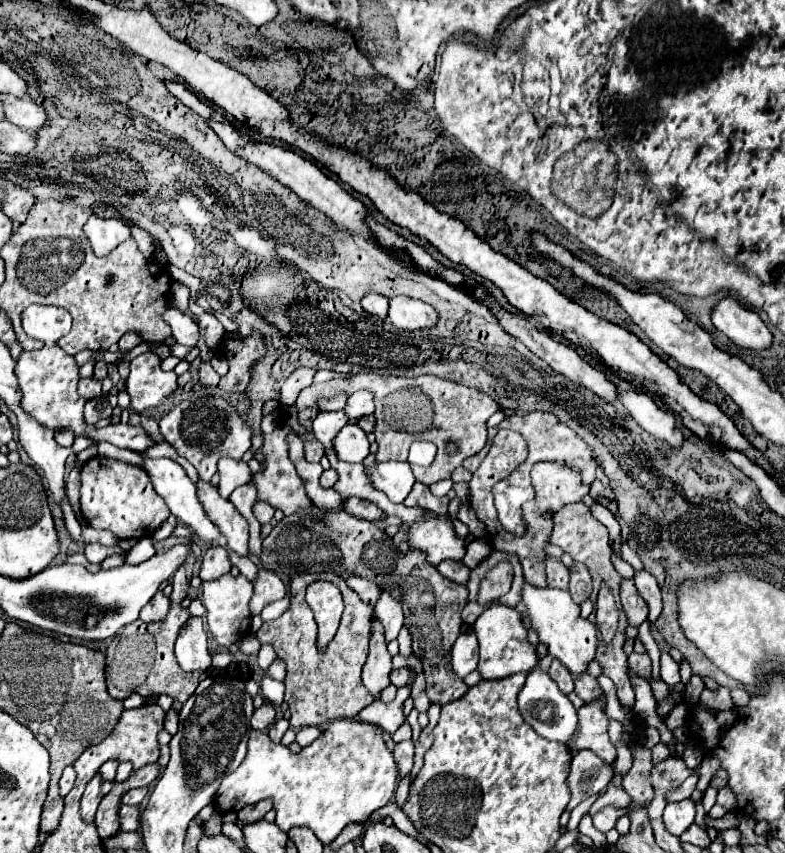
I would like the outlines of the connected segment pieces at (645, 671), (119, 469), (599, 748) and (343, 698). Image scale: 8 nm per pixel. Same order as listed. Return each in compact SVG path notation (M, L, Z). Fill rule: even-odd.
M631 653L629 667L631 667L631 671L635 671L637 675L641 675L645 679L651 677L651 659L647 653Z
M93 457L81 469L81 513L95 529L109 529L117 539L141 539L171 515L167 503L155 493L145 469L123 461Z
M605 699L587 703L579 709L579 727L577 727L577 735L575 735L577 737L575 747L589 749L595 755L599 755L605 763L613 763L617 751L607 735L609 721L607 721L603 707L605 707Z
M302 573L289 579L289 608L279 619L263 623L255 633L261 644L269 643L275 647L277 657L287 665L285 677L285 703L291 709L291 727L301 729L309 725L323 725L333 719L355 717L357 711L365 709L375 699L369 695L361 681L361 667L367 659L367 643L371 635L371 615L373 609L365 605L353 589L334 573ZM325 579L340 589L345 601L343 619L337 635L329 641L329 649L319 651L317 647L318 627L313 619L313 611L305 600L307 586L317 580Z

